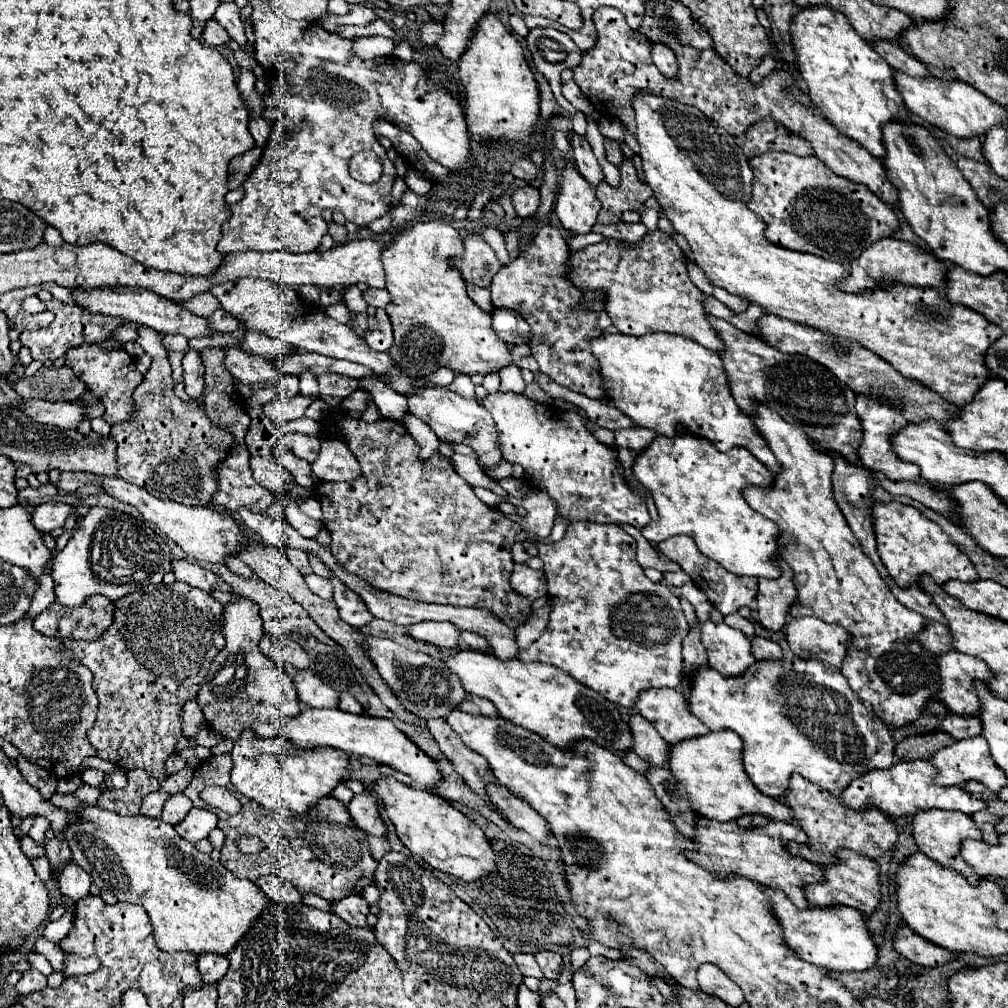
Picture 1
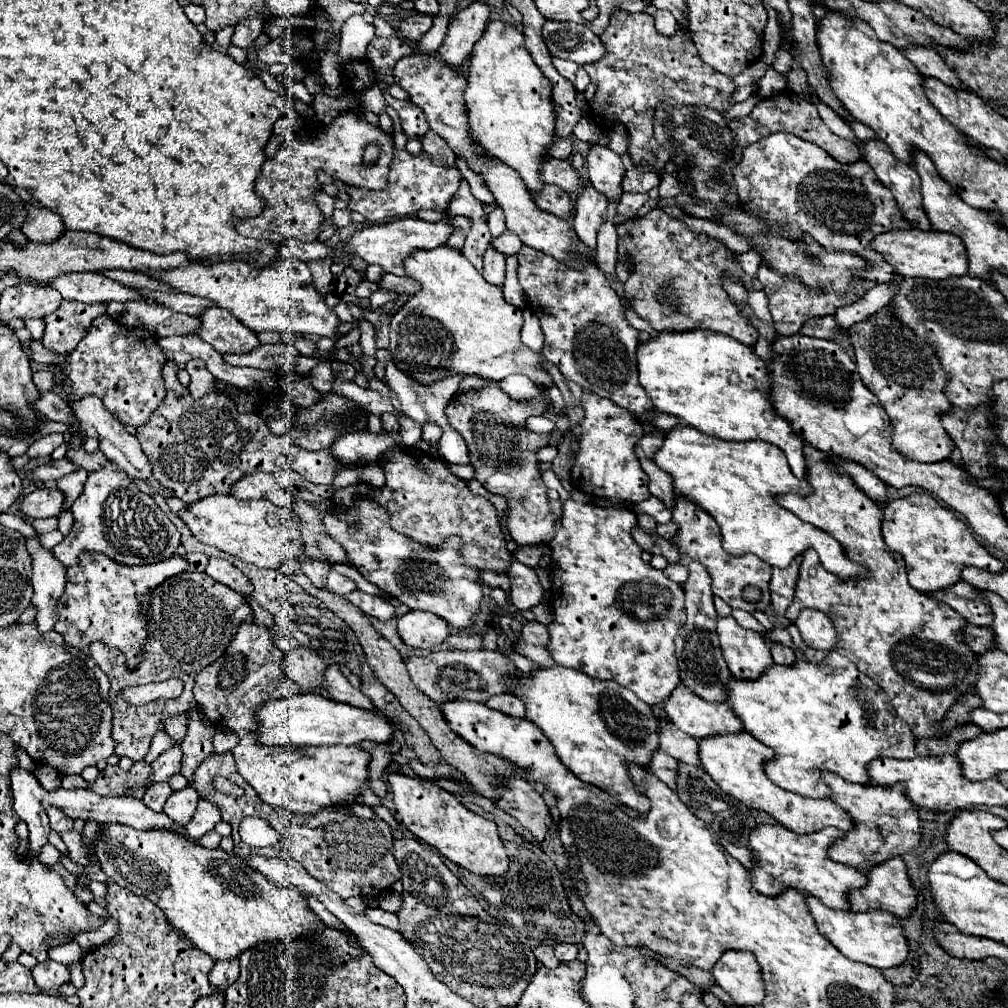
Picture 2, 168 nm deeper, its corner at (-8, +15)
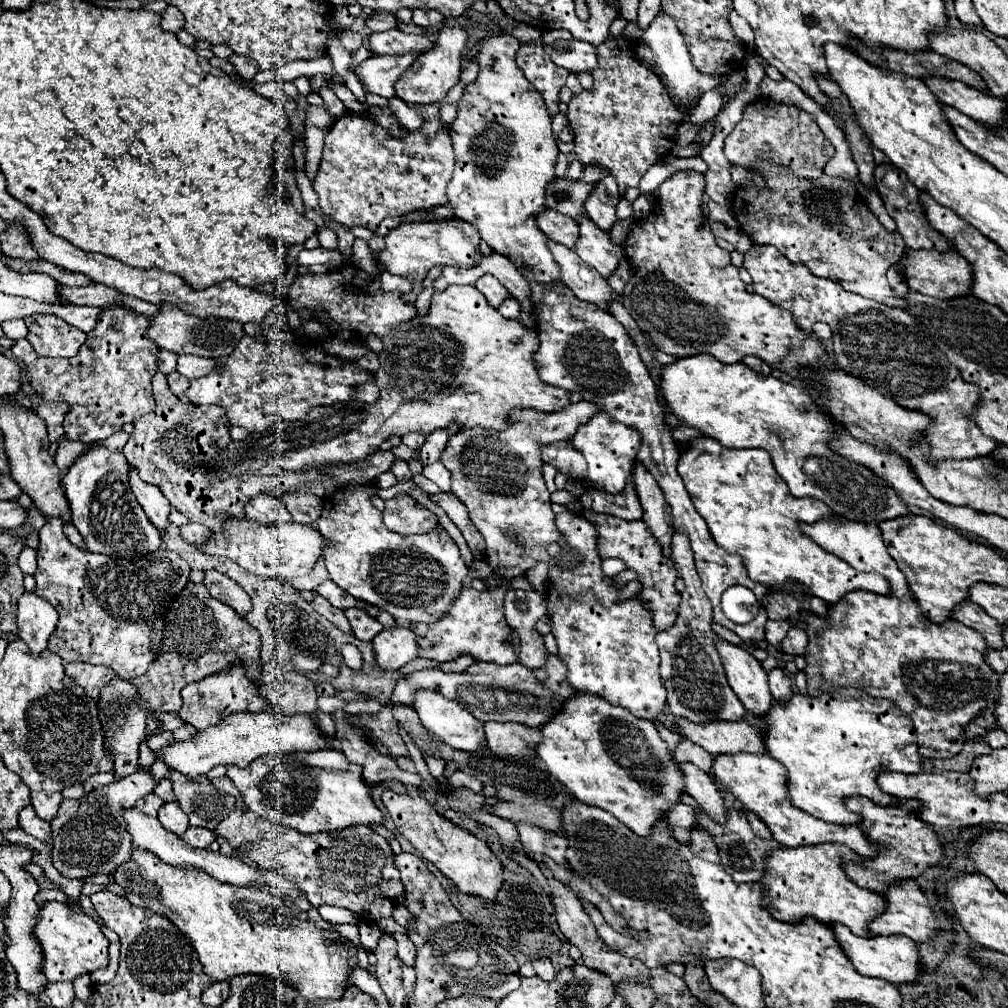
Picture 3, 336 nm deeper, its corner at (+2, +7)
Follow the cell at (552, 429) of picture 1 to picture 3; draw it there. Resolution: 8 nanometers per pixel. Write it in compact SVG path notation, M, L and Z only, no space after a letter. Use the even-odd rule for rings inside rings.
M600 412L598 416L590 418L588 424L578 428L578 432L572 438L572 444L584 454L588 462L588 480L598 490L604 490L608 494L618 494L624 490L626 480L630 480L636 454L640 448L640 440L642 436L638 434L638 430L628 428L626 424L606 416L606 412Z

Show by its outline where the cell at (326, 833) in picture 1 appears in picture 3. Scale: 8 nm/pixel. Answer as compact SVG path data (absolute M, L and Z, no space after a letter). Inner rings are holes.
M228 778L214 780L214 786L236 798L234 812L216 828L216 834L226 838L234 850L242 848L244 844L252 844L252 850L246 854L260 868L274 870L302 888L314 908L322 904L348 908L366 922L392 916L394 900L404 894L404 886L400 882L398 870L394 868L394 852L386 838L376 834L372 828L346 828L346 832L320 832L318 836L302 836L298 830L268 822L248 810L242 796Z

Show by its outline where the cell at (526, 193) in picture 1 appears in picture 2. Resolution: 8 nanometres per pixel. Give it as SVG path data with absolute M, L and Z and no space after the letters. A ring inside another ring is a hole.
M544 184L544 188L540 192L532 192L532 196L534 196L536 206L542 208L544 212L550 212L558 218L568 218L570 216L572 198L570 198L570 194L566 194L556 184Z

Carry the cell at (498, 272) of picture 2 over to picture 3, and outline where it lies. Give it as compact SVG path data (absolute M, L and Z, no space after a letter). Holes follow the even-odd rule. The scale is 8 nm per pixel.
M484 274L482 278L478 278L476 280L476 288L486 296L486 300L488 300L488 304L492 308L498 308L510 296L508 290L490 274Z

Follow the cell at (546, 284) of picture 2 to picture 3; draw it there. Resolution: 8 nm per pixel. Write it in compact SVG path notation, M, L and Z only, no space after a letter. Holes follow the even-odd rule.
M526 274L526 280L532 286L532 302L534 302L536 316L538 316L536 332L540 338L540 348L534 354L534 358L538 364L540 378L546 384L582 394L584 400L598 404L606 414L610 414L618 422L624 422L636 428L642 434L638 460L650 470L650 474L656 478L658 486L662 488L666 502L672 508L674 528L678 532L686 532L690 538L698 576L702 578L704 592L714 606L714 622L736 632L742 640L764 640L764 624L768 616L763 606L760 607L756 618L750 620L748 624L734 624L732 620L724 616L720 608L720 596L730 586L736 586L736 584L746 586L756 594L758 600L762 600L768 588L754 584L748 578L746 566L738 554L724 552L722 548L716 546L714 538L710 536L710 530L706 528L706 522L702 520L702 516L698 516L690 500L690 494L686 492L684 482L676 470L680 452L676 448L676 442L670 430L664 424L664 418L662 418L664 404L658 402L654 380L650 378L646 366L642 364L638 348L634 348L634 342L626 334L626 328L622 328L622 324L618 324L618 320L614 320L612 314L602 312L600 308L594 308L594 304L586 304L578 300L564 284L556 282L552 288L546 288L546 286L536 284L530 274Z

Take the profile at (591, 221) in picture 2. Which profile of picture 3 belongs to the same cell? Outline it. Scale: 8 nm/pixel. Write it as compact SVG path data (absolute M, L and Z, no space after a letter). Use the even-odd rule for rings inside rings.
M586 216L580 222L580 238L574 250L604 278L608 278L624 258L624 252L618 252L620 248L610 240L610 236L606 232L598 232L598 228L594 228Z

